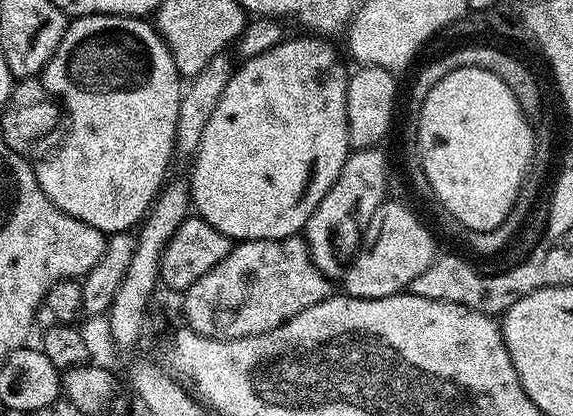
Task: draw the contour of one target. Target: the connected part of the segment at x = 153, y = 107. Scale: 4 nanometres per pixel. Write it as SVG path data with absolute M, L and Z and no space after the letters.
M134 16L75 17L64 32L62 42L58 42L58 50L54 50L50 62L44 68L42 79L48 95L55 98L62 105L64 117L62 127L53 128L47 136L42 137L34 149L36 160L33 159L31 165L36 171L38 186L42 186L46 198L50 202L54 202L54 206L58 210L62 210L66 214L94 226L99 232L111 234L135 229L148 215L149 209L156 203L156 197L160 195L166 181L169 179L168 163L174 160L176 151L176 127L178 126L178 106L180 105L180 93L182 91L182 77L180 71L174 66L174 58L164 44L163 38L155 27L144 18Z

